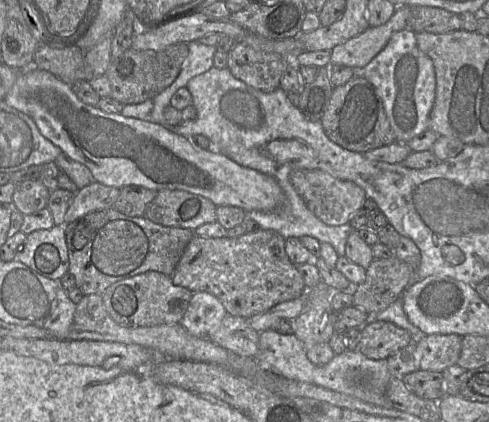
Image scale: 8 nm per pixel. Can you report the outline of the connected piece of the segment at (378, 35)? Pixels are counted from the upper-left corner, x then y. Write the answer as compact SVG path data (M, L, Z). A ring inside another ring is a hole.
M398 6L392 17L383 25L368 27L359 35L349 39L343 44L335 46L331 51L330 63L350 68L364 68L379 52L386 46L393 33L407 27L407 19L411 7L418 6Z

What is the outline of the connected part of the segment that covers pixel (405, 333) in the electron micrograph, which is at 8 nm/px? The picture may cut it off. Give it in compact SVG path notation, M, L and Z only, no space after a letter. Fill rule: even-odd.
M370 319L360 333L357 350L373 360L387 359L413 342L408 330L389 321Z

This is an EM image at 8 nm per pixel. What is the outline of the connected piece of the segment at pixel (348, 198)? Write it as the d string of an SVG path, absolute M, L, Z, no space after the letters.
M295 170L290 176L296 192L303 198L308 209L323 223L330 226L348 224L353 214L363 207L365 191L352 181L335 178L322 170Z

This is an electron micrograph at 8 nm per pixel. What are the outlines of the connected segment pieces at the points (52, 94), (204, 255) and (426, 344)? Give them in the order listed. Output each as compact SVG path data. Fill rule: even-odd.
M37 67L21 70L22 75L3 101L30 116L45 138L69 157L84 164L98 183L118 189L140 186L156 192L165 189L183 190L201 195L216 206L235 206L246 212L254 210L272 212L286 207L287 197L272 176L241 166L216 150L194 147L185 136L176 134L161 124L125 117L119 113L106 113L98 107L88 105L76 96L70 85L46 70Z
M261 228L235 238L195 235L186 246L171 278L175 285L185 287L192 292L213 294L222 302L227 314L246 319L266 312L281 302L298 298L308 290L297 266L291 263L286 253L285 238L276 231Z
M431 334L414 339L417 368L442 372L447 367L457 364L462 338L458 334Z

